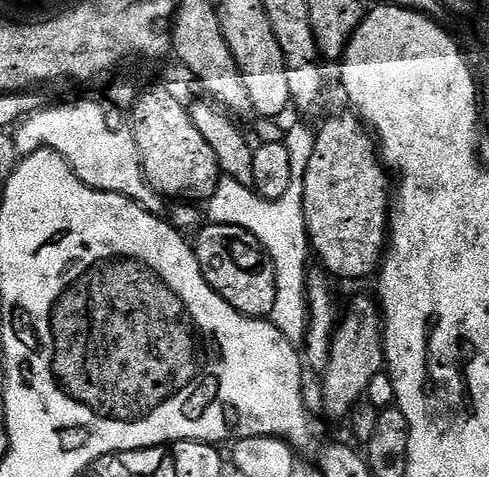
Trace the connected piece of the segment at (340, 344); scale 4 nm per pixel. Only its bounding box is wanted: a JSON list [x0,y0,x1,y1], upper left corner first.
[323,297,384,419]

